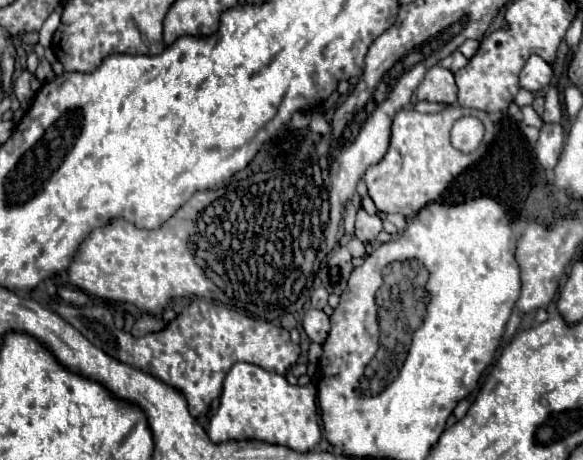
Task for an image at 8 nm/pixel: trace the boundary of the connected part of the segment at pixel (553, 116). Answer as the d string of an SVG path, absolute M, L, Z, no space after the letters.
M551 87L545 95L542 120L545 123L559 123L561 121L561 103L559 103L559 95L557 95L555 87Z

